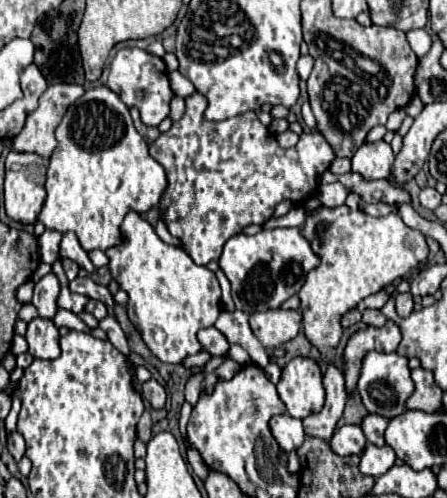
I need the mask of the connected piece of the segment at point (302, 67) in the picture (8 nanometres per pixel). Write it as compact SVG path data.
M301 56L299 62L297 62L297 74L301 80L307 80L309 74L311 74L311 68L313 68L313 58L311 56Z

